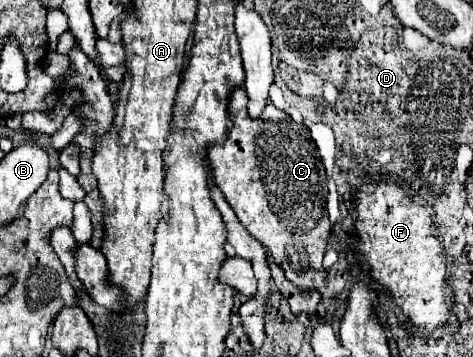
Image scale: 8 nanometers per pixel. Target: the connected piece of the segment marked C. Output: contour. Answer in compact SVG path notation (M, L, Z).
M236 88L230 96L230 118L234 122L226 144L218 148L210 148L210 166L214 168L214 182L222 190L224 198L236 212L238 220L244 228L262 242L274 262L286 272L286 278L302 288L314 290L328 284L328 270L322 264L322 258L328 248L328 238L332 230L332 222L328 218L326 196L328 196L328 176L318 154L318 148L308 132L308 128L296 124L290 116L280 112L274 104L266 106L262 120L250 120L246 114L246 90Z

